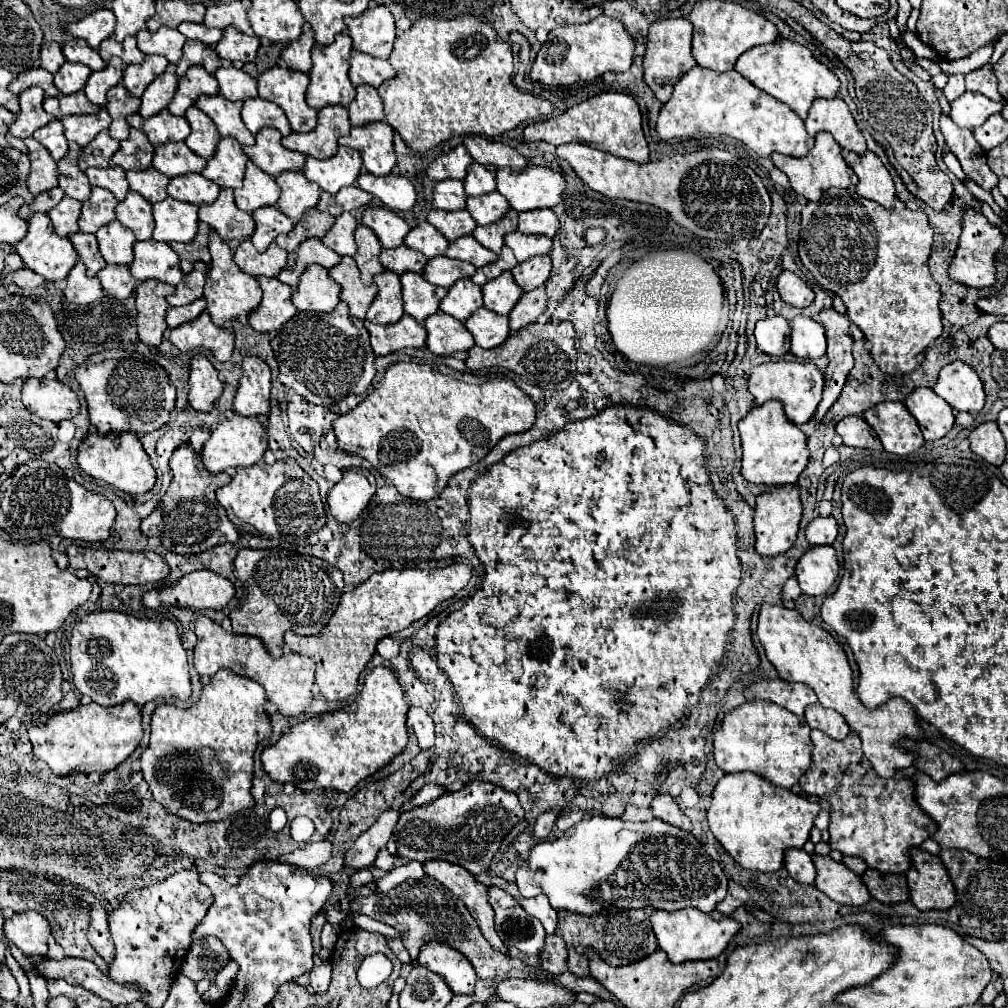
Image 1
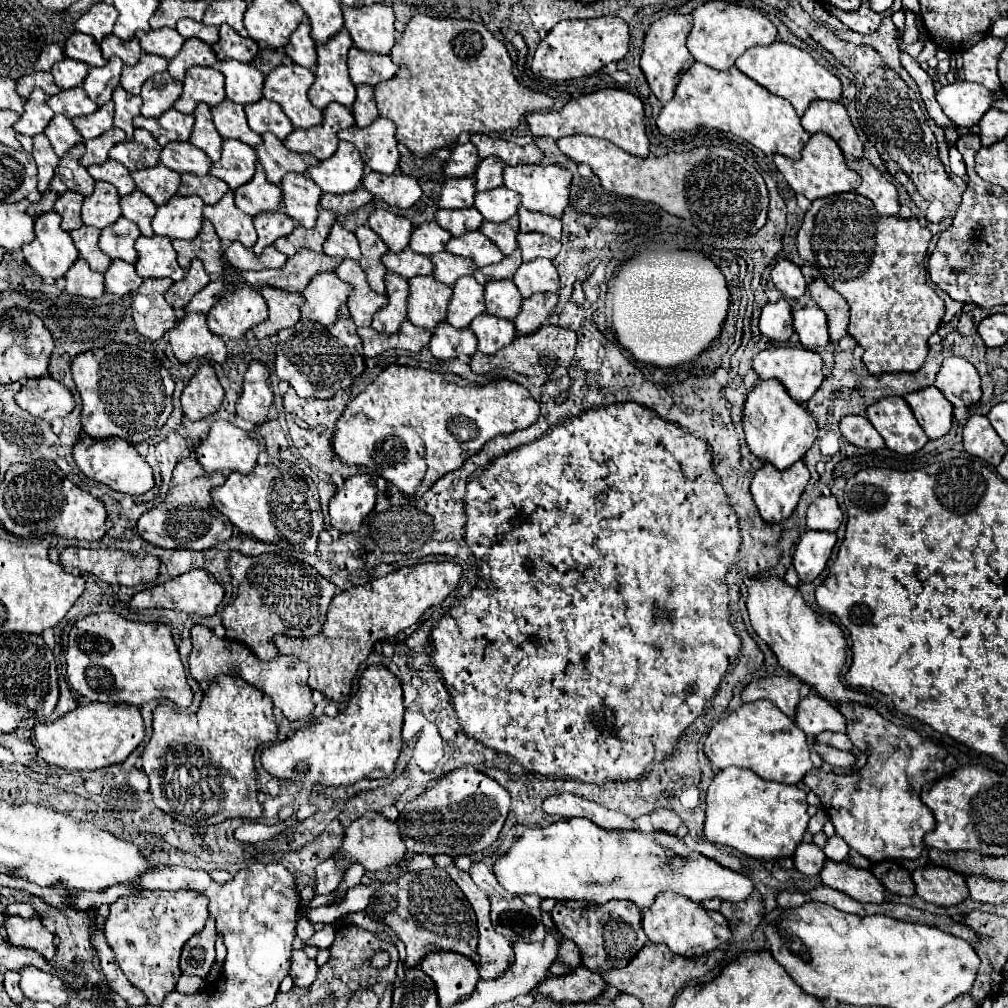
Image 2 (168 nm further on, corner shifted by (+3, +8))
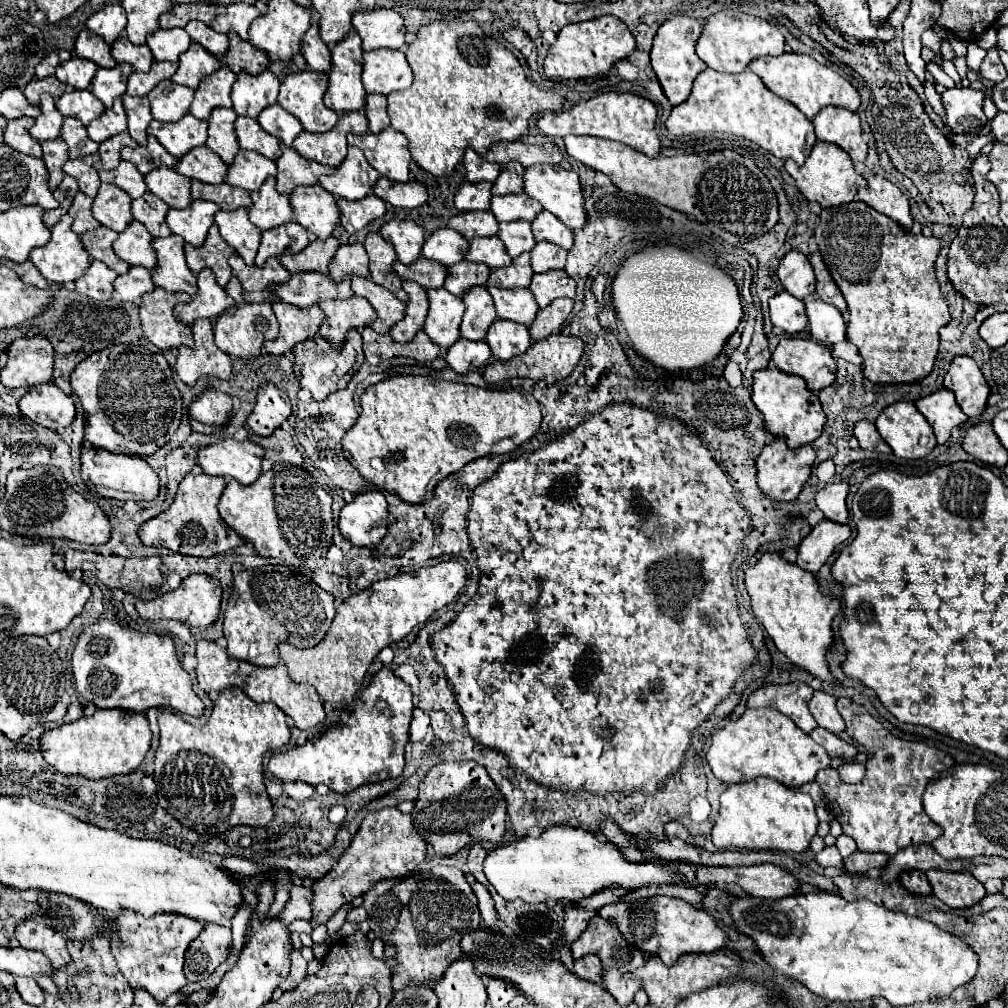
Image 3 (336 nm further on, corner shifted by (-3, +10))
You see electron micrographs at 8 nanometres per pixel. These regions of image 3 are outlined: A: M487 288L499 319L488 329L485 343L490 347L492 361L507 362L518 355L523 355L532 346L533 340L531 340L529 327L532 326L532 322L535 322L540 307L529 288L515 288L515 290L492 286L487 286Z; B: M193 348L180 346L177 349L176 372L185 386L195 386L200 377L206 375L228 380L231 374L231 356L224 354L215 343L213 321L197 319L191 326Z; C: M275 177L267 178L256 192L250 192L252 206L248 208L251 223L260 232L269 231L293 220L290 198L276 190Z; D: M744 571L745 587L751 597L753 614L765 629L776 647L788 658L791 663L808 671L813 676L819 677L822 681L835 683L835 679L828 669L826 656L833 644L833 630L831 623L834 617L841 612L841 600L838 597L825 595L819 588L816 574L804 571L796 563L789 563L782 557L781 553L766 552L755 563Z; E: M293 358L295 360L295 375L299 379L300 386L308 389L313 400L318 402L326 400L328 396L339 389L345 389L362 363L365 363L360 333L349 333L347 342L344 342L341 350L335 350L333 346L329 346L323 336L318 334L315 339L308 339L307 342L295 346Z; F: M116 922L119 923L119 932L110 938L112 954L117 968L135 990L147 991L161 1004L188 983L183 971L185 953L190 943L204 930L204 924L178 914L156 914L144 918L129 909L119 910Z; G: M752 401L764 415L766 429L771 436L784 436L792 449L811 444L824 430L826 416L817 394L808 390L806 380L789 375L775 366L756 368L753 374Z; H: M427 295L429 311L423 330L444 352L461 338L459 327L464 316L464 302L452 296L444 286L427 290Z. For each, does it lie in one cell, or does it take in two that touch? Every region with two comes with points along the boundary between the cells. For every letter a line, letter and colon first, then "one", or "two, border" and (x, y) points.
A: two, border (499, 318), (520, 323), (528, 328)
B: one
C: one
D: one
E: one
F: one
G: one
H: one

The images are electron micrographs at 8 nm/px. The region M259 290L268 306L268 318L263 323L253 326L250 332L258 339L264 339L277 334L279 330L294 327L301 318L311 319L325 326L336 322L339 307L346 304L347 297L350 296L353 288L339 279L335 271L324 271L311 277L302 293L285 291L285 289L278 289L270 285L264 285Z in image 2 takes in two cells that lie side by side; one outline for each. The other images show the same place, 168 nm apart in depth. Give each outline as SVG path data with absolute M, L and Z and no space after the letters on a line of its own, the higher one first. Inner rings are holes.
M335 271L315 274L302 291L303 303L299 308L301 318L325 326L336 322L339 307L346 304L352 290L348 283L337 277Z
M264 285L259 290L268 306L268 318L250 330L258 339L264 339L277 334L279 330L294 327L301 319L299 308L303 303L302 293L285 291L270 285Z

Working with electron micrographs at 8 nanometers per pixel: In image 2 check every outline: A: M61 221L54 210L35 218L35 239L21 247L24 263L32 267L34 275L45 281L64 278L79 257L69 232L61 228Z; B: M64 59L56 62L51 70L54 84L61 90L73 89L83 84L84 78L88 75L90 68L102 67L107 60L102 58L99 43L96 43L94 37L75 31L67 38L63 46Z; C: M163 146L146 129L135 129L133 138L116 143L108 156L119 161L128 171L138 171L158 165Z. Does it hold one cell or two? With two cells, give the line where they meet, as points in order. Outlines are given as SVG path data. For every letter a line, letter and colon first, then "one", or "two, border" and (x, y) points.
A: one
B: two, border (65, 57), (82, 60), (91, 67)
C: one

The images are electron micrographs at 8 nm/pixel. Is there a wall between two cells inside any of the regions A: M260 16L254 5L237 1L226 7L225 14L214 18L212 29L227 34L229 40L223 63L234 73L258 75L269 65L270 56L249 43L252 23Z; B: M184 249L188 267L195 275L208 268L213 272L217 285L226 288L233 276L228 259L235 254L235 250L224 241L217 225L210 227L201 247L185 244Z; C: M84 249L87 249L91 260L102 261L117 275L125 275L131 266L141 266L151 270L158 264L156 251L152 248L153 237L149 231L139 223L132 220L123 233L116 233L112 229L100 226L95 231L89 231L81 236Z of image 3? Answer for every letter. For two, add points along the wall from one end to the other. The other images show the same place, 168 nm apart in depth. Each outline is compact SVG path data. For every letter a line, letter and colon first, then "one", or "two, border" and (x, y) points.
A: two, border (227, 34), (230, 31), (234, 31), (240, 38), (248, 42)
B: one
C: two, border (119, 234), (115, 238), (112, 248), (130, 266)

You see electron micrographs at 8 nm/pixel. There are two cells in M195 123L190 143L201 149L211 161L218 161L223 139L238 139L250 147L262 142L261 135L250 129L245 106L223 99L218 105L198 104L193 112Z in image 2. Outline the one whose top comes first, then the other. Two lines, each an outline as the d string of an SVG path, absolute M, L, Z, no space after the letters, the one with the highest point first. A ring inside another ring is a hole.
M223 99L218 105L210 106L214 126L223 139L238 139L250 147L262 142L261 135L250 129L245 106Z
M207 103L198 104L193 112L195 123L189 138L190 143L201 149L211 161L218 161L222 151L223 137L214 126L210 106Z

